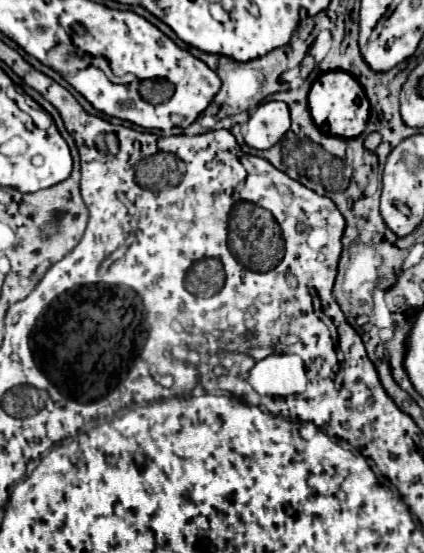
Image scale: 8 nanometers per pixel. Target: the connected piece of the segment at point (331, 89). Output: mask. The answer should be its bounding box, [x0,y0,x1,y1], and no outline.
[309,70,369,138]

